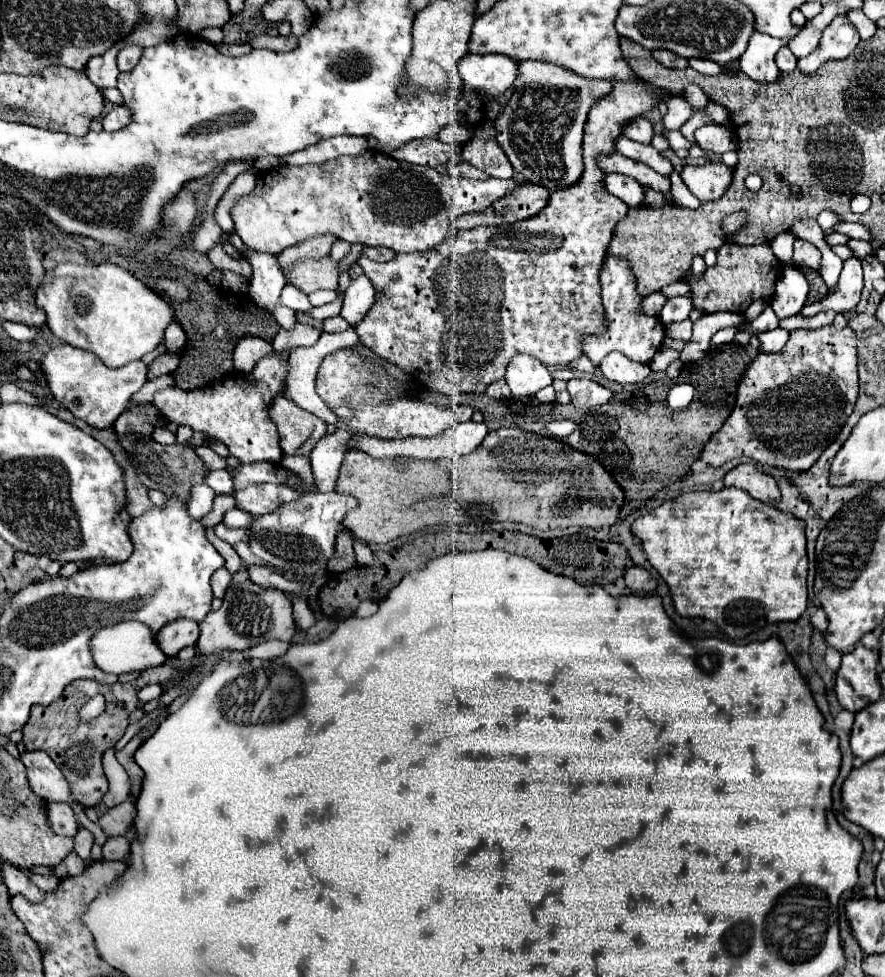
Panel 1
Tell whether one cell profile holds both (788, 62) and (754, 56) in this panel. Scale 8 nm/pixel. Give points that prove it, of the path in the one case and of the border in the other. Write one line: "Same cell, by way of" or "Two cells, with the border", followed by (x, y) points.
Two cells, with the border (781, 72), (781, 70), (776, 65), (775, 55), (778, 52), (778, 50), (782, 48), (782, 46), (785, 46), (786, 44)

